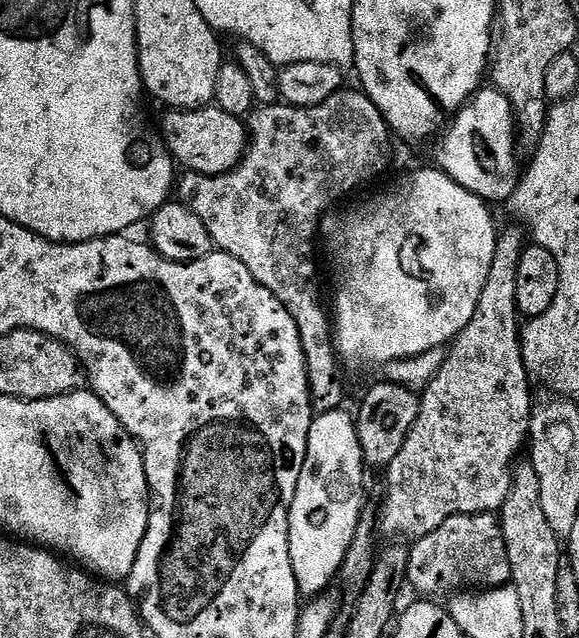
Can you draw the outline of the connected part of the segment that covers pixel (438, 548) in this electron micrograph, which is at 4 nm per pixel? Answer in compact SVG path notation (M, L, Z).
M477 512L476 514L460 514L459 516L453 516L448 518L448 522L444 522L440 526L436 526L436 530L432 530L432 534L427 536L417 537L409 545L410 550L410 575L408 577L411 585L415 584L420 591L423 592L423 597L426 598L438 598L441 592L445 594L453 594L459 590L485 590L488 588L500 588L511 583L510 579L510 563L508 562L508 546L504 542L504 534L502 533L502 521L493 512Z

